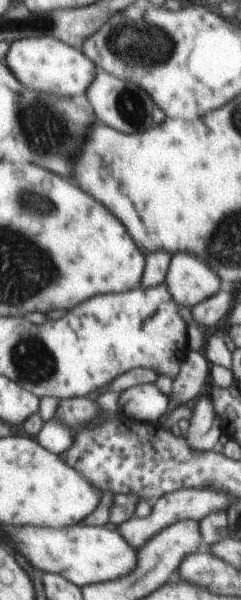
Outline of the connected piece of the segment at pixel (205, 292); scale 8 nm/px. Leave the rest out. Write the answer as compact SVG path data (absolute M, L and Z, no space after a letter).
M184 251L172 256L166 279L163 282L172 299L180 307L193 307L215 295L223 284L222 279L194 255Z

